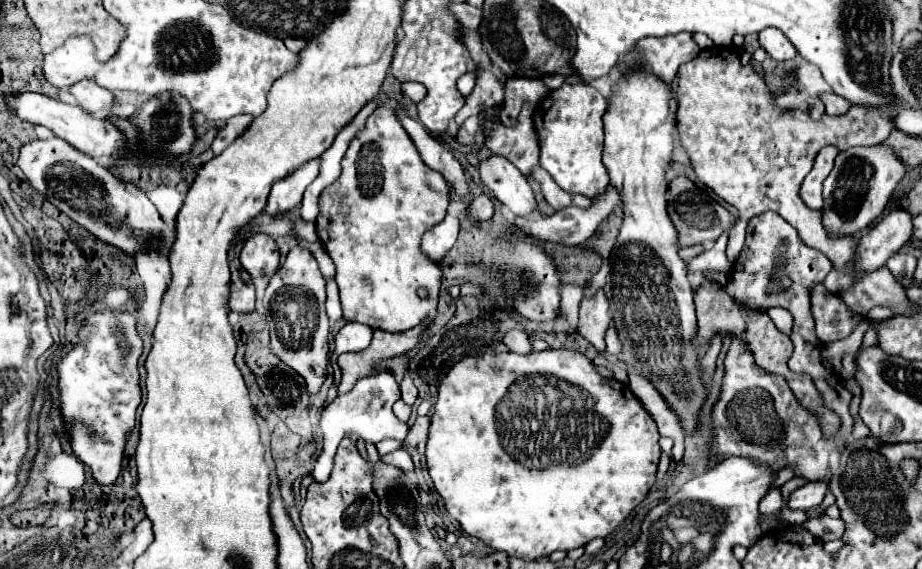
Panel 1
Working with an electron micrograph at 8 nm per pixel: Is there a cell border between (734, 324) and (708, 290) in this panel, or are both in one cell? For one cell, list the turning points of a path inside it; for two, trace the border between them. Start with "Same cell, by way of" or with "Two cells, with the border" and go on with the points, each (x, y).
Same cell, by way of (723, 314)

